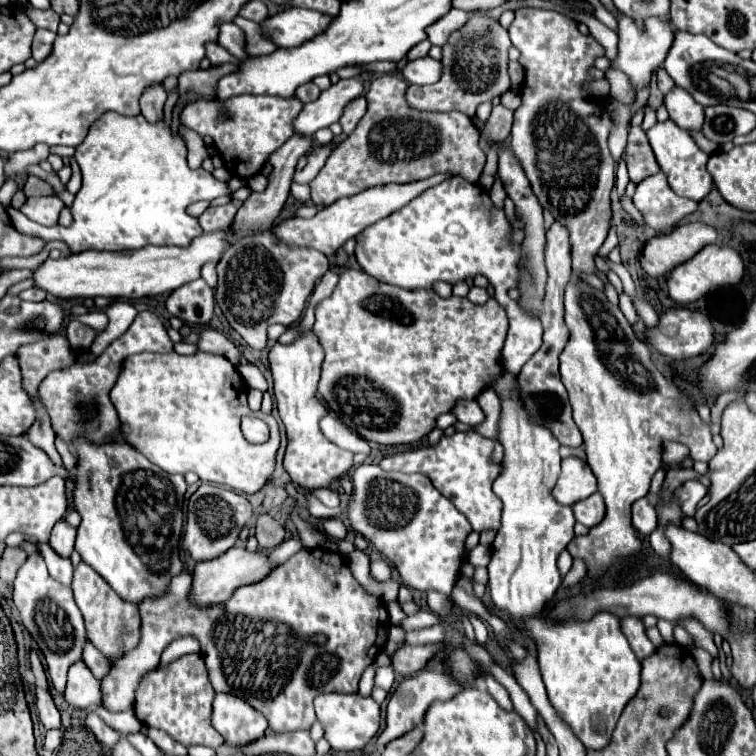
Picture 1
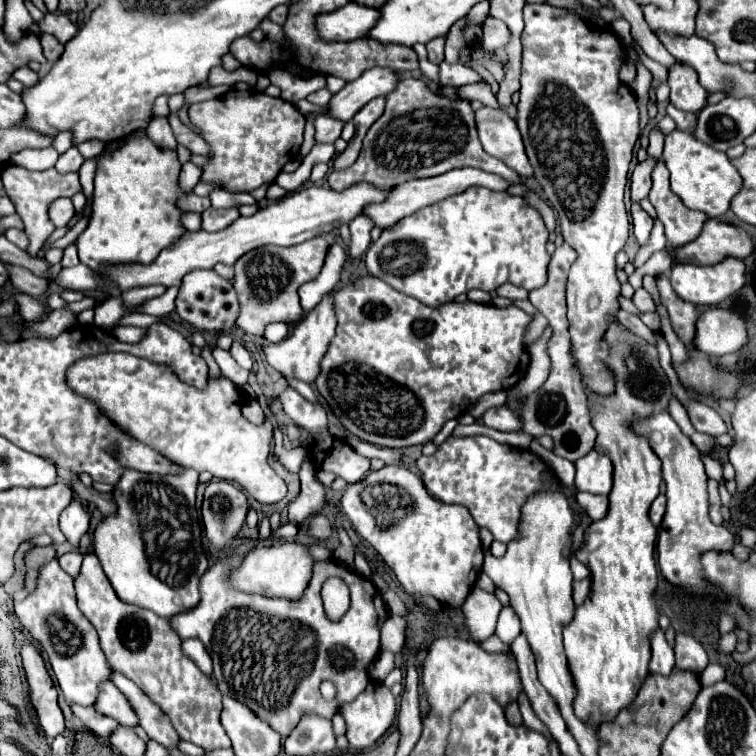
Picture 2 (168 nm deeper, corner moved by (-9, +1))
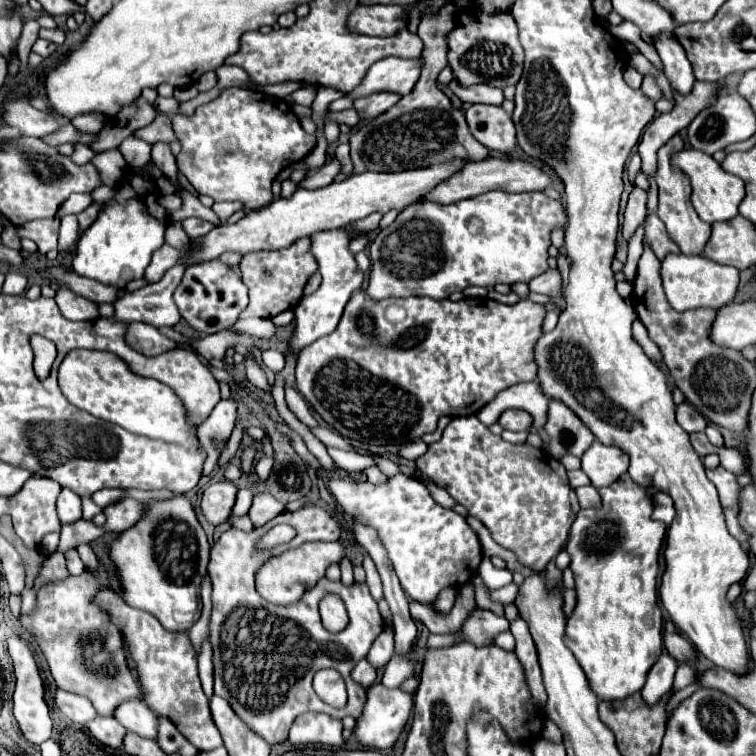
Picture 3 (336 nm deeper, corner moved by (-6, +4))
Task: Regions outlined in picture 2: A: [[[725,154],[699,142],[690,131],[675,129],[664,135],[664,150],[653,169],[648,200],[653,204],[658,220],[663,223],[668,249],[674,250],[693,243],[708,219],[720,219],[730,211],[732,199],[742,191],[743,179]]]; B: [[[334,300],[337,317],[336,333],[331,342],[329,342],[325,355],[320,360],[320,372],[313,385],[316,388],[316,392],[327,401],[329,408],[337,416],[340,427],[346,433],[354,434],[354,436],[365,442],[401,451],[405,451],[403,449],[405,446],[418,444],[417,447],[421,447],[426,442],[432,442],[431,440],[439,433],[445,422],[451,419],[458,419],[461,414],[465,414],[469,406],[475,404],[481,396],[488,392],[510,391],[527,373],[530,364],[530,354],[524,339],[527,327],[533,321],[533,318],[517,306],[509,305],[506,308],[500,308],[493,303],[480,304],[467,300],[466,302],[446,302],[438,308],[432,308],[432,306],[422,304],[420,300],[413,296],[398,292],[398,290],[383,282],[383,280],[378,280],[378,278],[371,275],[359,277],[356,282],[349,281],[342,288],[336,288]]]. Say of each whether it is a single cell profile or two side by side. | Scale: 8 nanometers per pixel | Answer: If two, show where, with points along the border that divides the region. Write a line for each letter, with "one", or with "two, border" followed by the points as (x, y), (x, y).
A: two, border (661, 157), (669, 172), (670, 189), (689, 208), (702, 211), (708, 218)
B: one

